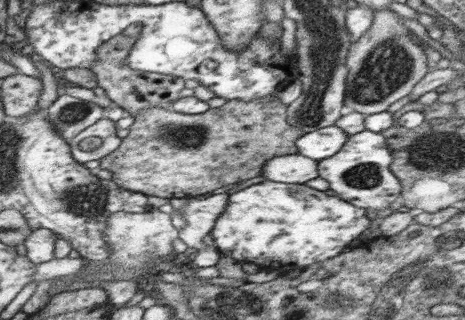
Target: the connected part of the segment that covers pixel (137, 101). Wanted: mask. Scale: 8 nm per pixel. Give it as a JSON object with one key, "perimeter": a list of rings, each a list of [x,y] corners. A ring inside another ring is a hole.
{"perimeter":[[[131,24],[121,34],[101,44],[99,48],[96,48],[96,61],[91,68],[96,74],[97,84],[103,88],[113,104],[122,107],[126,114],[131,116],[137,114],[141,109],[155,106],[171,109],[173,103],[181,98],[181,90],[185,90],[185,80],[180,76],[143,72],[124,65],[124,60],[129,56],[141,31],[140,24]]]}

